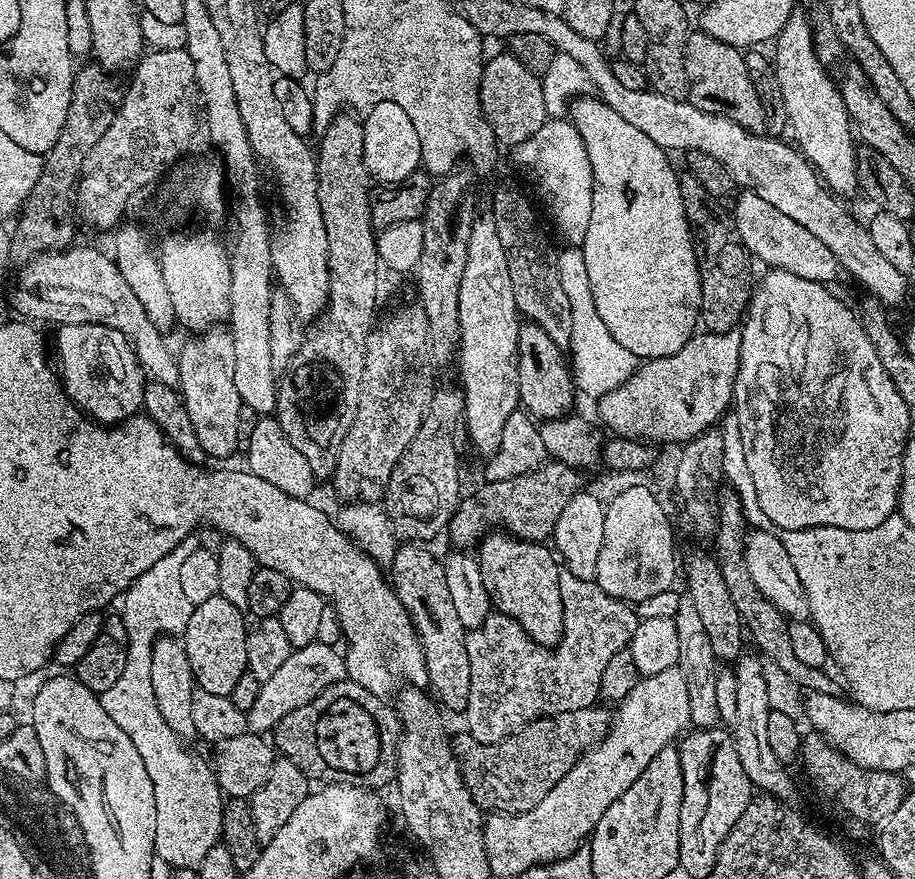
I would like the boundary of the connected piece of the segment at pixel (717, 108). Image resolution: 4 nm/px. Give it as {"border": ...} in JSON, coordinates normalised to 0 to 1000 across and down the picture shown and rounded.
{"border":[[[766,34],[753,35],[750,48],[750,89],[751,115],[763,121],[763,125],[775,127],[778,132],[798,134],[798,139],[807,139],[807,143],[821,150],[835,150],[837,130],[833,125],[828,102],[824,102],[824,93],[820,93],[820,83],[815,80],[810,56],[787,48]]]}

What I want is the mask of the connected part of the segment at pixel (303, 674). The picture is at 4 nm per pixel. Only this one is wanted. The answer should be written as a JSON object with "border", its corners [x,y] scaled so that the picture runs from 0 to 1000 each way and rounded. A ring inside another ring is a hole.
{"border":[[[349,730],[336,733],[319,741],[317,749],[313,749],[313,753],[308,753],[308,759],[296,771],[285,777],[282,795],[269,811],[271,828],[285,835],[296,834],[302,824],[313,812],[317,812],[317,808],[321,808],[326,803],[334,803],[334,799],[348,794],[352,790],[352,785],[377,772],[376,747],[370,741],[368,743],[367,741],[366,736]]]}

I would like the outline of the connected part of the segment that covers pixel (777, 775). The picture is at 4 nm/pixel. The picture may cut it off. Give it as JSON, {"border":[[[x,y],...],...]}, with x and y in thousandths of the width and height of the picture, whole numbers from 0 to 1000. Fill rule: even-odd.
{"border":[[[812,743],[803,752],[801,765],[805,779],[805,811],[800,825],[803,840],[803,853],[810,863],[811,876],[820,885],[823,895],[836,904],[846,906],[851,910],[861,910],[868,901],[868,890],[861,881],[860,870],[848,862],[846,853],[838,843],[838,823],[840,815],[846,809],[846,801],[842,796],[842,783],[835,762],[834,750],[825,743]]]}

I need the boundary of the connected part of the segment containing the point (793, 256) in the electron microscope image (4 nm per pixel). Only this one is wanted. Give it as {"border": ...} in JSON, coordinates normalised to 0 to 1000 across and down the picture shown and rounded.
{"border":[[[810,217],[803,228],[802,245],[807,266],[811,266],[811,275],[815,280],[819,291],[825,294],[830,299],[832,296],[833,299],[839,300],[835,303],[840,306],[863,307],[863,312],[872,312],[874,316],[885,316],[898,324],[909,321],[905,319],[911,317],[914,309],[916,311],[911,289],[907,289],[907,283],[902,276],[892,271],[890,266],[885,266],[885,262],[881,262],[881,257],[874,257],[872,253],[868,253],[868,248],[859,248],[859,243],[855,243],[855,239],[842,234],[842,230],[828,225],[828,221],[823,218]]]}

